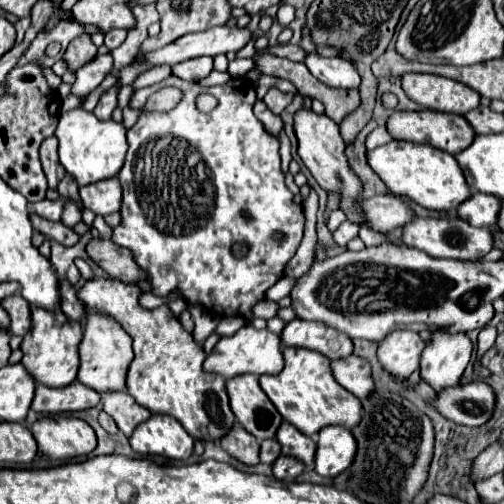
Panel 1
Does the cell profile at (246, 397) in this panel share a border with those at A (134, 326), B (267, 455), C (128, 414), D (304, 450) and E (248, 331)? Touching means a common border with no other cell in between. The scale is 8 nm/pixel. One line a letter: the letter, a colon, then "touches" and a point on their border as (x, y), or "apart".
A: touches (229, 402)
B: touches (267, 438)
C: apart
D: touches (278, 428)
E: touches (243, 374)

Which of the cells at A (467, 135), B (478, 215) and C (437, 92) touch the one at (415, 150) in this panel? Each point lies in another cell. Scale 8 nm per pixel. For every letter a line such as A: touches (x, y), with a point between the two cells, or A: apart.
A: touches (424, 143)
B: touches (462, 202)
C: apart

